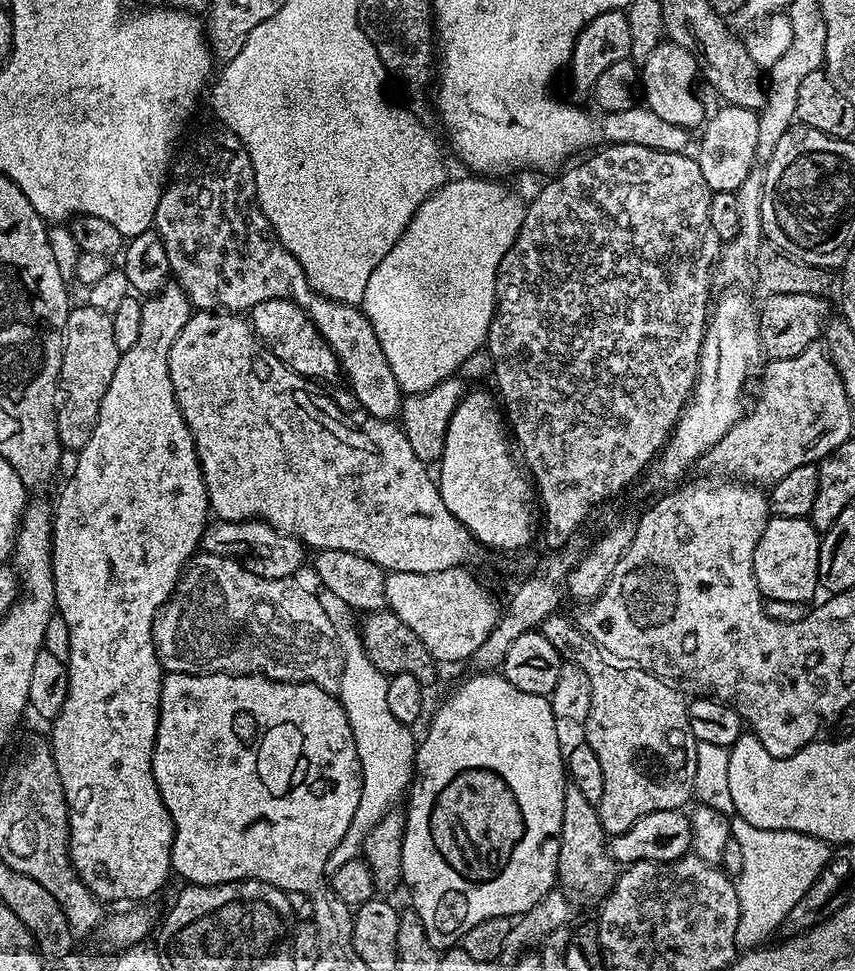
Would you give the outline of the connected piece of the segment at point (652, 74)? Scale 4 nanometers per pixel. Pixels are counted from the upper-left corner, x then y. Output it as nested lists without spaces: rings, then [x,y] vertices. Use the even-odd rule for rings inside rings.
[[[671,42],[659,44],[642,65],[642,100],[658,118],[670,122],[670,126],[682,126],[689,130],[699,129],[705,123],[704,104],[696,97],[698,60],[690,50]]]

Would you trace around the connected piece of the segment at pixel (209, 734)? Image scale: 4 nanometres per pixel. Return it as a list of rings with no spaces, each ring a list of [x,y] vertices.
[[[169,672],[165,675],[164,685],[160,691],[160,717],[158,718],[158,734],[154,742],[154,754],[152,755],[152,769],[154,770],[154,782],[158,782],[158,790],[166,802],[166,810],[170,810],[172,825],[176,827],[174,842],[172,843],[172,870],[184,882],[194,884],[235,884],[245,880],[258,880],[261,884],[269,884],[280,888],[283,892],[297,894],[296,892],[312,892],[320,883],[326,880],[324,867],[326,858],[330,858],[330,850],[342,842],[346,830],[350,830],[350,822],[354,822],[354,810],[358,810],[358,802],[362,794],[362,774],[358,762],[358,750],[354,746],[354,734],[350,730],[350,722],[346,718],[346,710],[341,706],[339,699],[333,693],[322,690],[317,684],[283,684],[277,680],[271,680],[265,676],[231,676],[221,672],[212,672],[209,676],[191,676],[185,672]]]

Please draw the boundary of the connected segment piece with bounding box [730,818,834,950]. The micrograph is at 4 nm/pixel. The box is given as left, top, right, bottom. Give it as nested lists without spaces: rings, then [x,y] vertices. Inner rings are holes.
[[[739,818],[731,821],[730,836],[742,850],[742,870],[734,880],[740,911],[736,947],[751,950],[769,943],[775,937],[772,935],[785,927],[800,893],[810,890],[834,852],[826,841],[813,836],[786,830],[762,830]]]

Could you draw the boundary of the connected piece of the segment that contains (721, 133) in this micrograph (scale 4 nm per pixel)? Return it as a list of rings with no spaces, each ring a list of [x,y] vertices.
[[[724,104],[716,113],[707,117],[703,125],[704,137],[700,140],[700,153],[695,153],[695,160],[702,170],[702,178],[706,178],[706,186],[713,192],[735,192],[742,182],[746,182],[746,174],[756,164],[758,150],[759,115],[754,110]]]

